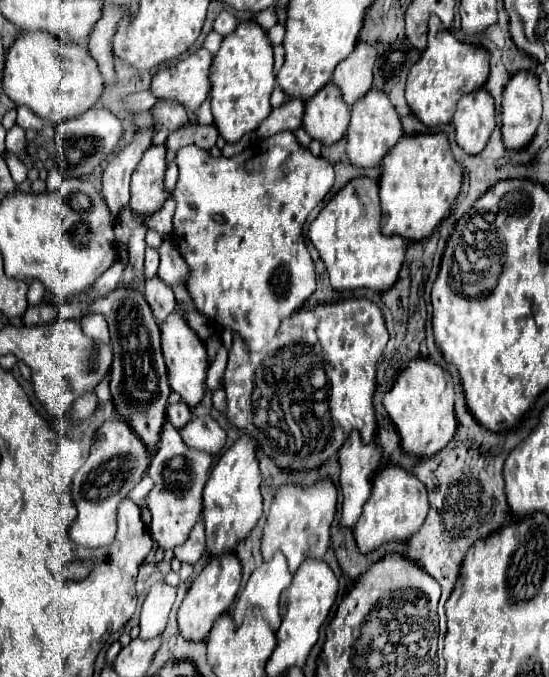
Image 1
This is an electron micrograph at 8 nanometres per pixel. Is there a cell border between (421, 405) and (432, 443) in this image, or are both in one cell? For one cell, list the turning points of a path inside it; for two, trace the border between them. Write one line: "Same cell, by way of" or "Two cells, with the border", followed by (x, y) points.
Same cell, by way of (435, 444)

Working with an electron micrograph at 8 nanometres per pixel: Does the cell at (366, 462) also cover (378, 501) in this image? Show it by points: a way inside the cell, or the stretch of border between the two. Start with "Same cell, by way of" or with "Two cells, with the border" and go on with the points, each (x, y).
Two cells, with the border (352, 529), (359, 521), (363, 508), (371, 495), (374, 473), (385, 464)

